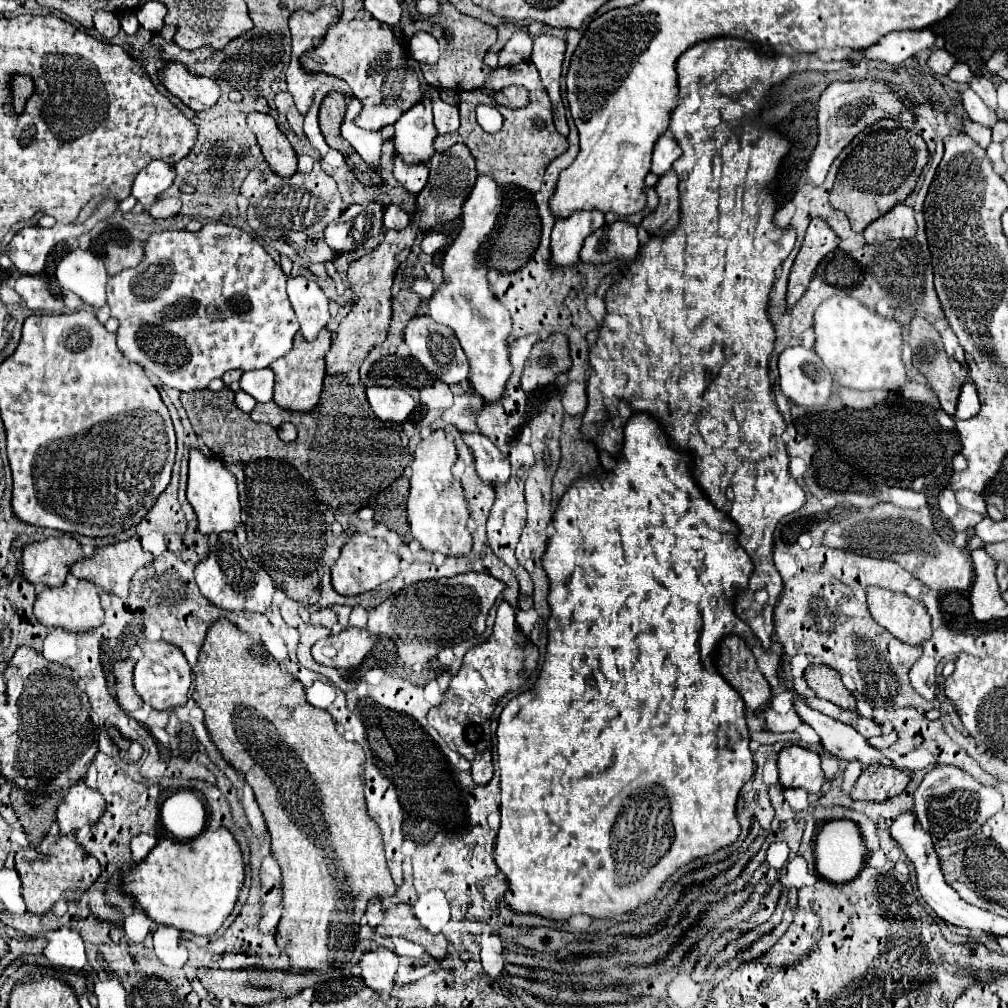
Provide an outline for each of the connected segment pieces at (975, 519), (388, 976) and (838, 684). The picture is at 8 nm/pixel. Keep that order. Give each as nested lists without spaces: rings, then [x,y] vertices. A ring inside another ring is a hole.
[[[960,510],[956,514],[956,518],[952,520],[952,528],[954,530],[968,530],[968,528],[974,528],[984,516],[978,514],[978,512],[970,512],[970,510]]]
[[[374,948],[360,960],[362,978],[374,992],[390,992],[398,970],[398,956],[388,948]]]
[[[808,666],[804,672],[808,686],[816,692],[818,698],[830,700],[844,710],[856,710],[856,698],[844,688],[840,674],[830,666]]]

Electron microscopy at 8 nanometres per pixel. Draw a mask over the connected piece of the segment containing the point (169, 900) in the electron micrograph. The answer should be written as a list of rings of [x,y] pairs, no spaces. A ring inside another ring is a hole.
[[[220,826],[218,830],[204,830],[188,842],[160,840],[144,862],[122,872],[124,890],[136,898],[156,924],[176,926],[198,936],[216,932],[236,906],[238,894],[244,886],[244,858],[240,844]]]

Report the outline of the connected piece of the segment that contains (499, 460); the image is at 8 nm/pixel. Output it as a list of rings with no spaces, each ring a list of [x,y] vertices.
[[[464,434],[464,442],[474,452],[476,474],[480,476],[480,480],[484,480],[492,486],[508,482],[510,462],[502,456],[502,452],[484,434]]]

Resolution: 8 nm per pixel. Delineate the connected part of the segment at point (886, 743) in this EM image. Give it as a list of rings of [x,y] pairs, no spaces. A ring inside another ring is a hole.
[[[893,731],[888,735],[872,737],[868,739],[868,742],[876,749],[885,750],[889,748],[897,739],[897,733]]]

